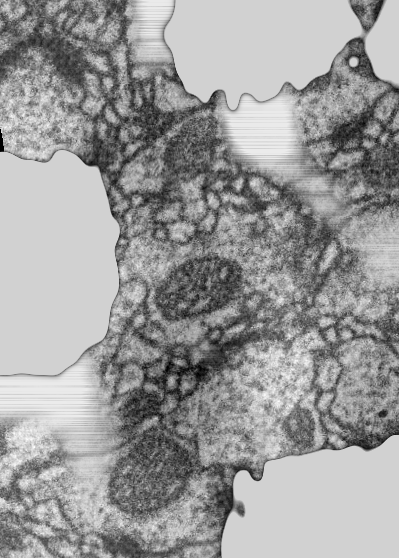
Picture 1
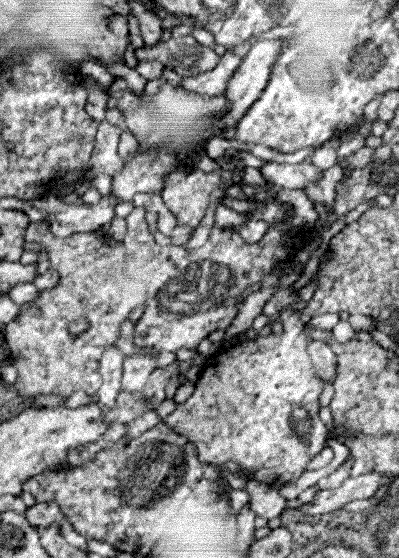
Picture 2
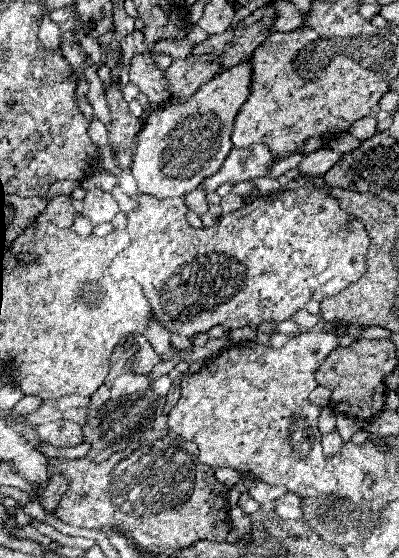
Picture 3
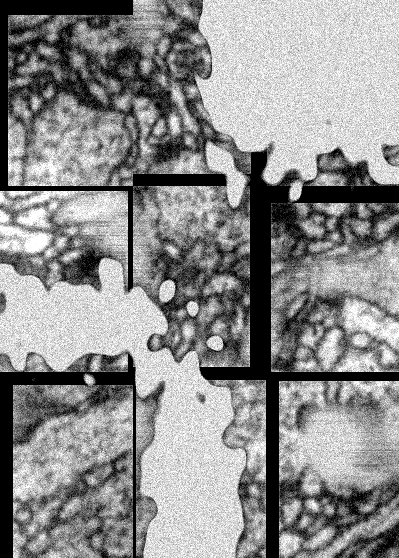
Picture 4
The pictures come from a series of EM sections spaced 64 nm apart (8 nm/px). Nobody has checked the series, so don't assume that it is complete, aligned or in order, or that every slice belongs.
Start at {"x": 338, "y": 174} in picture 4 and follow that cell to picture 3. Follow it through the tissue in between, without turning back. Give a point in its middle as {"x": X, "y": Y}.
{"x": 244, "y": 164}

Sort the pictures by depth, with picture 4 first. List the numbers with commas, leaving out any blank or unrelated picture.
4, 2, 1, 3

